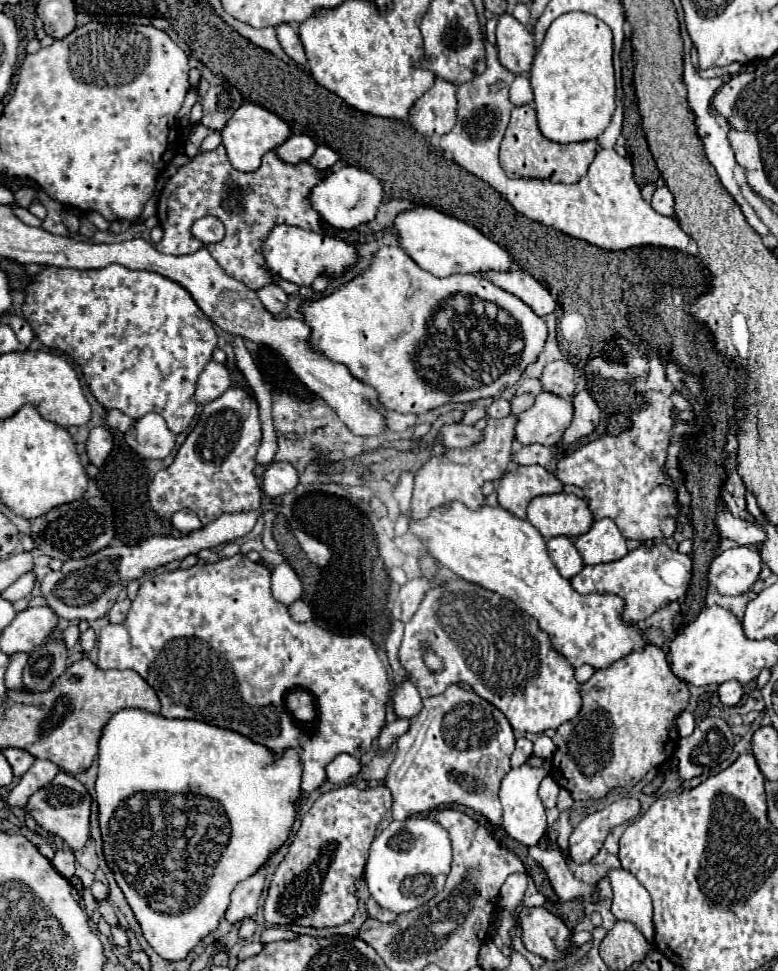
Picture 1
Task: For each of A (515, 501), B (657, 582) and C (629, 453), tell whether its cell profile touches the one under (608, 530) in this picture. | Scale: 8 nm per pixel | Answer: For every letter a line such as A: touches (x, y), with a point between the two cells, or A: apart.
A: apart
B: touches (607, 562)
C: touches (615, 523)

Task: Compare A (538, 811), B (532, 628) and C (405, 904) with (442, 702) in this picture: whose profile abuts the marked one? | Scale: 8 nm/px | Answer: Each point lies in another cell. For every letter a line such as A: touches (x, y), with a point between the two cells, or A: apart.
A: touches (498, 797)
B: touches (478, 696)
C: touches (408, 817)

